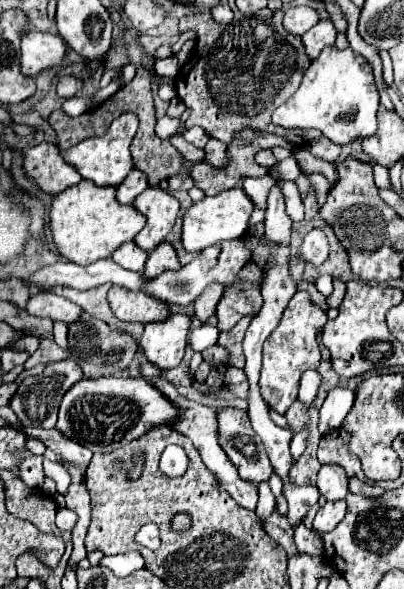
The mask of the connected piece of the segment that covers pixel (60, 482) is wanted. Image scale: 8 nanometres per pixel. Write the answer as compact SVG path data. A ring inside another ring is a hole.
M43 459L43 471L45 471L45 477L51 477L57 485L57 493L65 493L69 483L71 483L71 477L69 473L59 465L59 463L53 463L49 459Z

